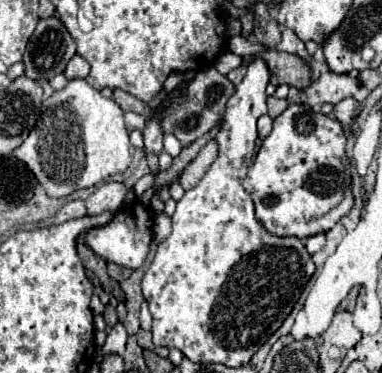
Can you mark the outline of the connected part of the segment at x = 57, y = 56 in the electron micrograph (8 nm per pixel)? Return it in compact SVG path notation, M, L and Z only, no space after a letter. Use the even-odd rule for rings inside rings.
M50 16L38 22L34 34L28 40L24 50L24 74L32 80L50 80L64 72L74 54L74 38L56 16Z

